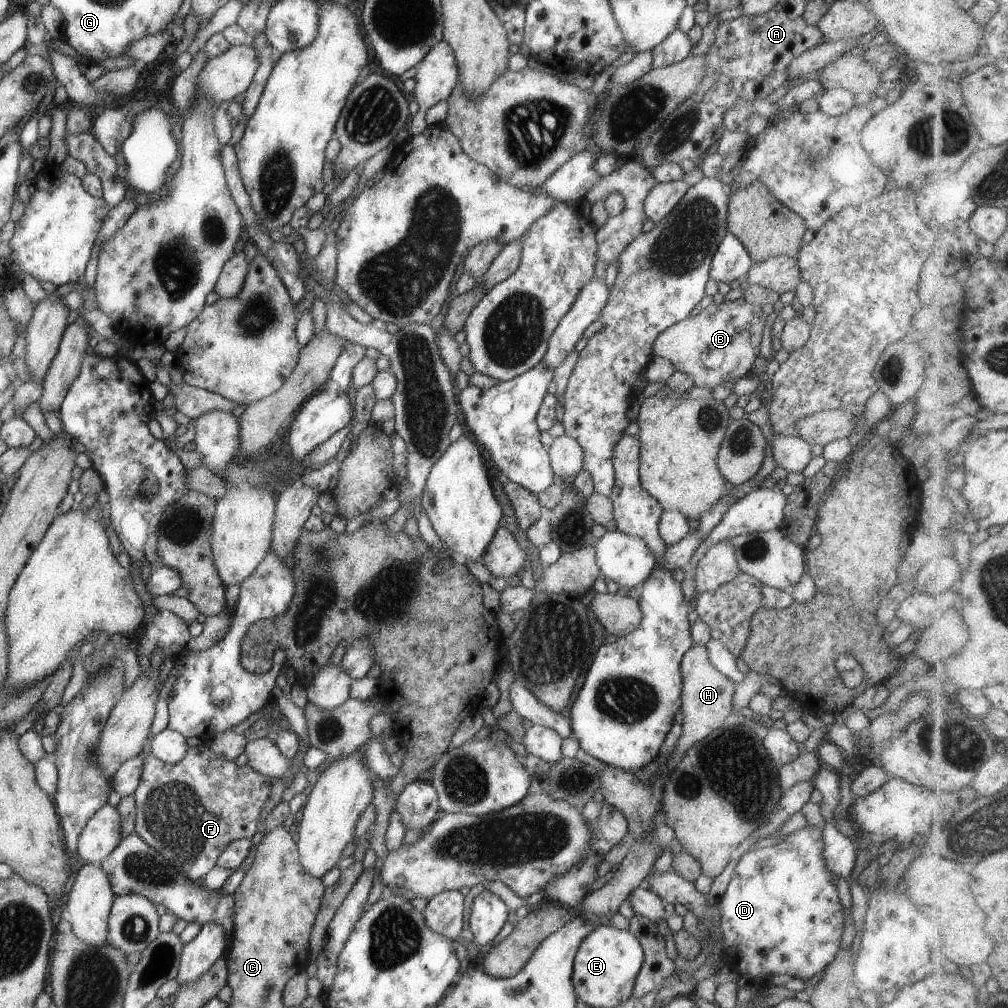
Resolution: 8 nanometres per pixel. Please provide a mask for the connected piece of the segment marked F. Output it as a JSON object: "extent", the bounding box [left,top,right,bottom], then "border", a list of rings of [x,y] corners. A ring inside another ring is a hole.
{"extent":[134,743,271,881],"border":[[[207,743],[189,747],[177,763],[168,764],[155,759],[152,753],[143,754],[142,772],[134,800],[134,832],[147,846],[166,860],[177,864],[192,881],[200,880],[216,864],[219,854],[236,839],[251,839],[265,802],[269,800],[271,782],[247,764],[237,766],[231,760],[216,756]]]}

